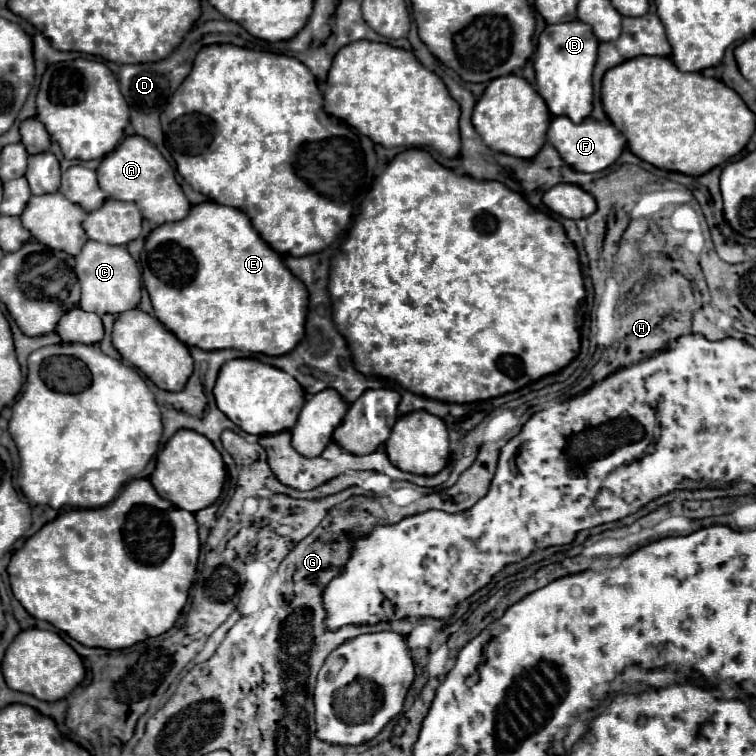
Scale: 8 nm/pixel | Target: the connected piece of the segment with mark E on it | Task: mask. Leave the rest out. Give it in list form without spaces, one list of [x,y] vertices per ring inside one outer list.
[[[201,202],[191,208],[191,212],[185,220],[163,224],[163,226],[155,228],[145,240],[145,248],[141,252],[141,266],[143,266],[143,284],[151,296],[155,316],[159,318],[159,322],[163,322],[163,326],[167,330],[171,330],[187,346],[197,346],[201,350],[233,348],[233,350],[251,352],[251,354],[283,356],[283,354],[289,354],[301,342],[301,338],[305,334],[305,318],[307,318],[307,302],[309,302],[309,294],[307,294],[305,286],[291,274],[291,270],[285,266],[283,258],[275,250],[271,250],[271,246],[267,246],[267,242],[263,242],[259,234],[255,234],[251,220],[237,208],[221,206],[217,202]]]

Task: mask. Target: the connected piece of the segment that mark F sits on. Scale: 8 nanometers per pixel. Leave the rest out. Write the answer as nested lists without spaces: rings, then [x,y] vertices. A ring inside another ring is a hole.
[[[553,118],[549,132],[549,142],[557,148],[561,158],[579,172],[601,172],[609,168],[625,150],[625,136],[611,122],[597,122],[593,118],[585,118],[581,124],[573,124],[569,118]]]

